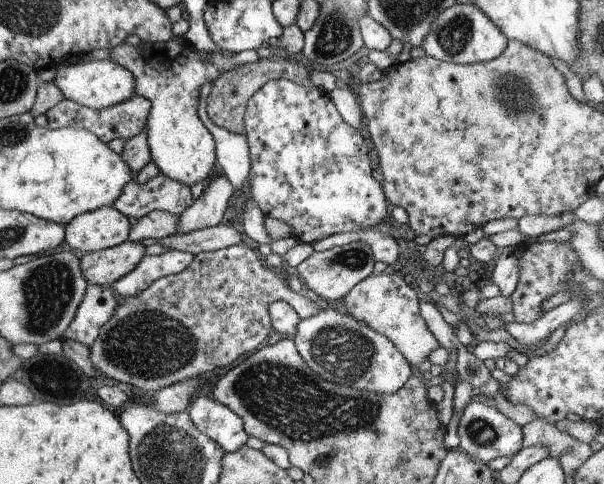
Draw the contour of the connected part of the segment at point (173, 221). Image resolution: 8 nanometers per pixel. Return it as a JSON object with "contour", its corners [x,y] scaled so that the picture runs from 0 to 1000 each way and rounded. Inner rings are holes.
{"contour":[[[258,434],[228,450],[225,457],[222,467],[215,467],[210,496],[220,500],[245,492],[262,496],[288,486],[291,463],[295,463],[295,446]]]}

